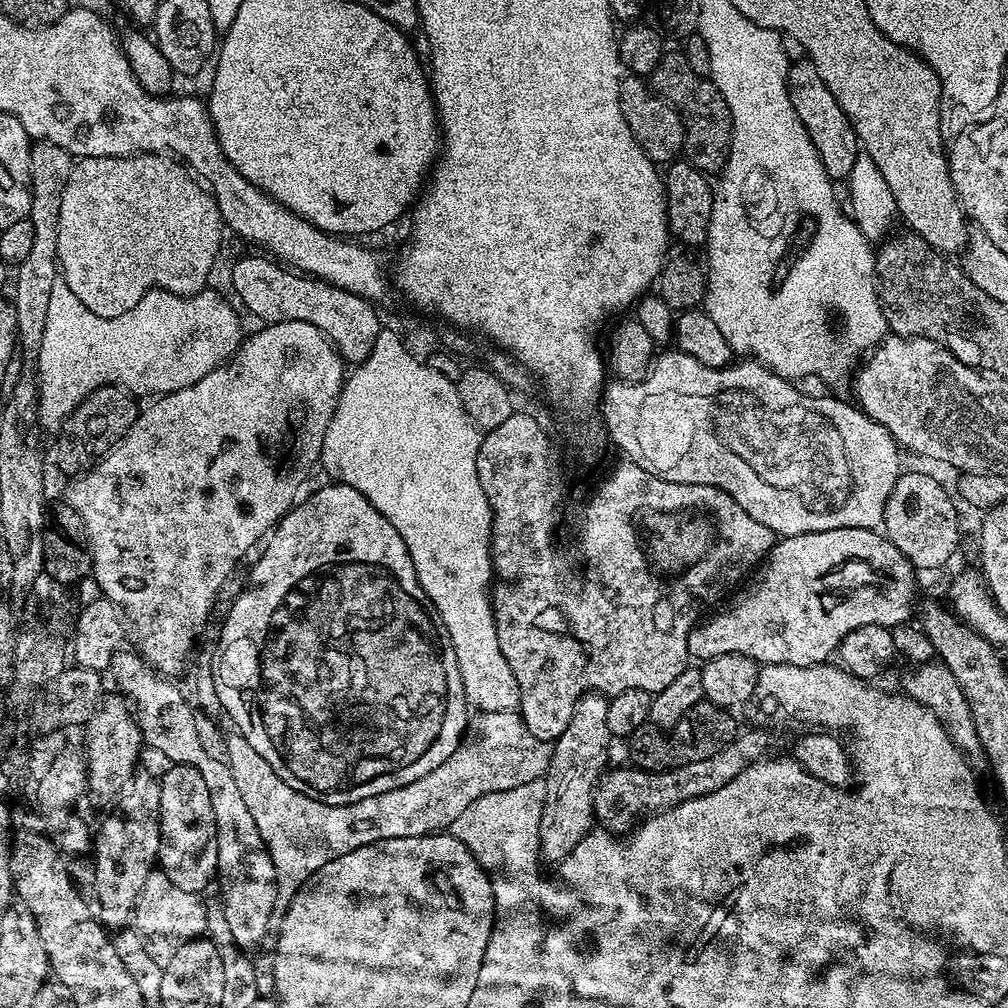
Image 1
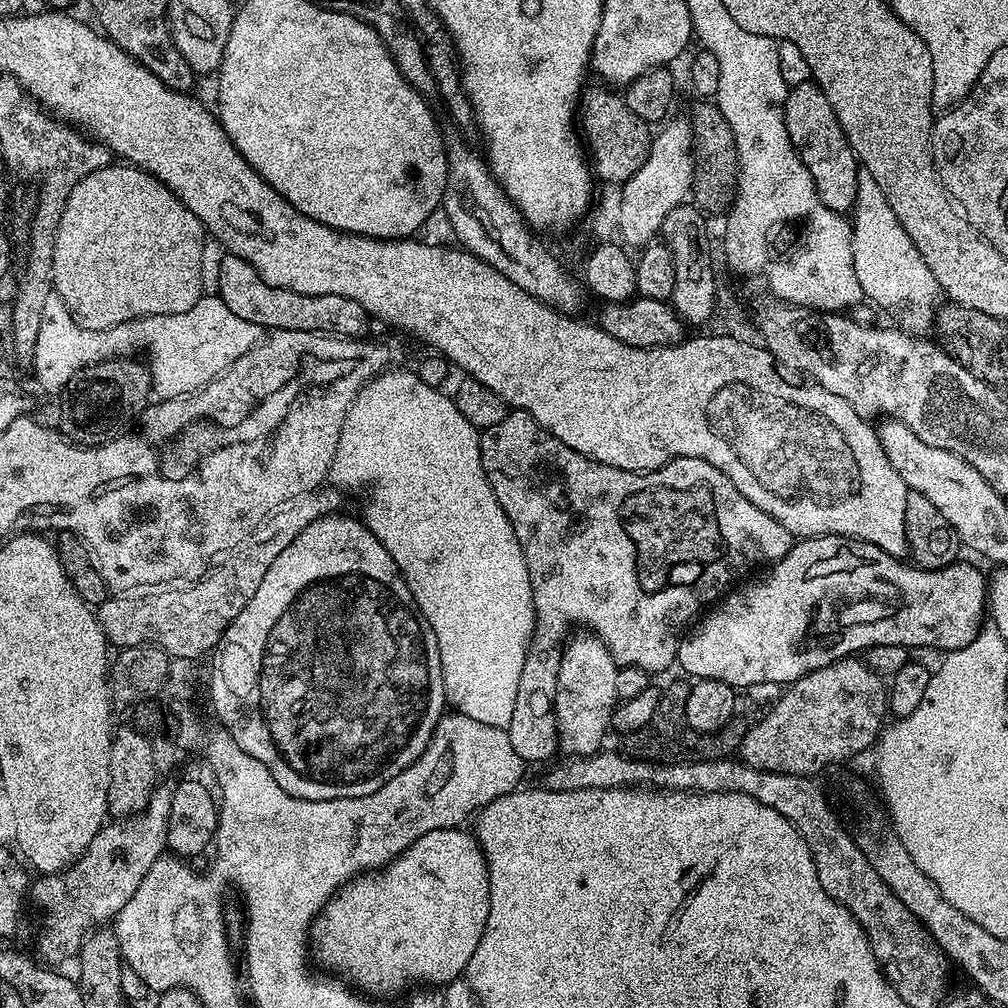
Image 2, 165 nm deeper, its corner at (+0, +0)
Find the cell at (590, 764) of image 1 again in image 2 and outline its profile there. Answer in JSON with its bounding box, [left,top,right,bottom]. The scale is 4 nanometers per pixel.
[554,635,618,757]

